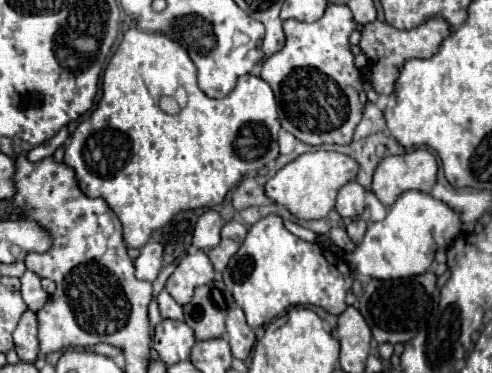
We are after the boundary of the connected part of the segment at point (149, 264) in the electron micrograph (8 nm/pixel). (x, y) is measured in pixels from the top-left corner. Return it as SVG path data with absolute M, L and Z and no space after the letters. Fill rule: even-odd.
M149 242L141 248L141 256L135 260L135 276L139 280L153 282L157 274L161 272L161 256L163 256L163 246L159 242Z

